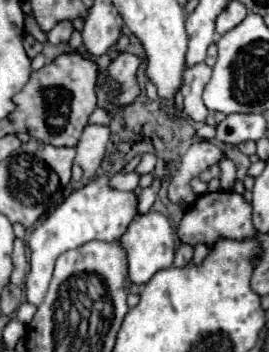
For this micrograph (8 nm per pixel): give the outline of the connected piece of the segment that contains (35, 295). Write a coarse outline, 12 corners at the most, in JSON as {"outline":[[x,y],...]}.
{"outline":[[110,173],[72,191],[30,235],[26,299],[40,305],[58,255],[118,241],[136,195]]}

